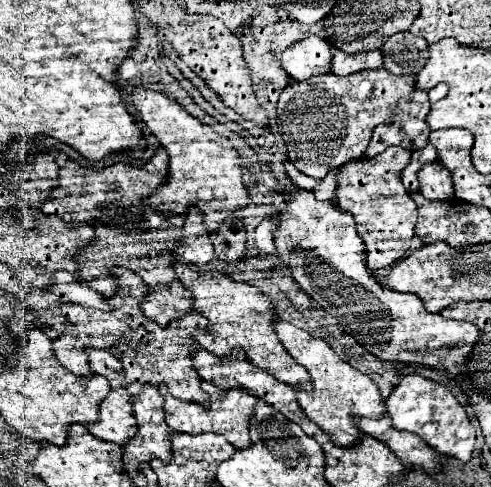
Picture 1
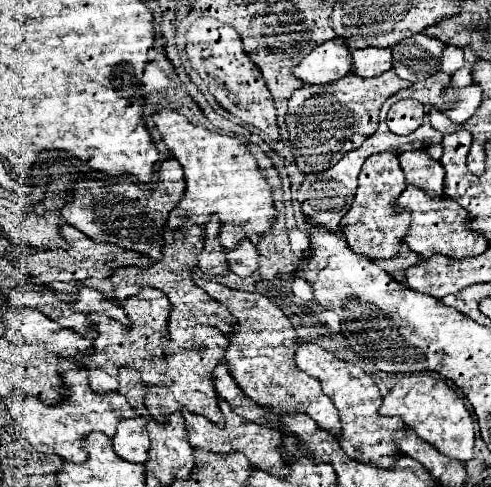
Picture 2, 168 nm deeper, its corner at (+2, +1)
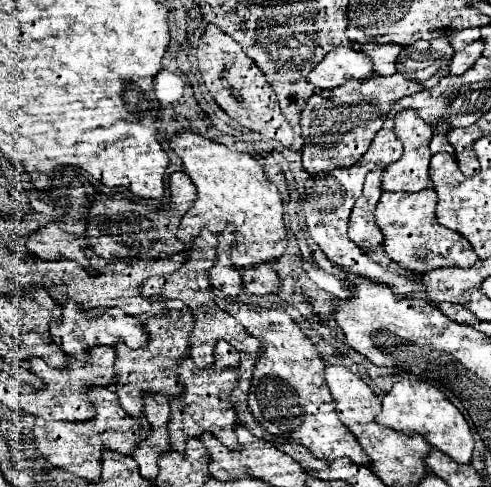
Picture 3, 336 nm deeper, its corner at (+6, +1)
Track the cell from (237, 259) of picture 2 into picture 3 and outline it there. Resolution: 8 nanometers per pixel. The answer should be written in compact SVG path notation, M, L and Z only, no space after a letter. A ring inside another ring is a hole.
M265 262L261 266L241 268L241 276L243 276L245 290L251 294L257 294L257 296L277 292L277 288L279 288L277 272L273 270L273 266L269 262Z

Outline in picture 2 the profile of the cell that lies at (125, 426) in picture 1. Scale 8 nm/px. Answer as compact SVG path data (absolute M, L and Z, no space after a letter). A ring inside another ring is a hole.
M143 408L137 410L137 416L131 420L121 420L121 426L117 430L117 438L113 438L113 450L129 460L143 464L147 460L149 452L149 436L147 436L147 422L149 414L143 412Z

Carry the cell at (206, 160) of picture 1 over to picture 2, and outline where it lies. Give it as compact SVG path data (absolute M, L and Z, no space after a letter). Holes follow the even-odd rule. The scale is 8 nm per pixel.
M165 108L159 110L153 120L161 132L163 142L183 166L187 180L185 198L169 214L169 226L183 226L187 220L195 224L207 224L209 216L217 214L223 218L223 224L231 224L223 228L219 236L225 250L237 248L237 244L243 240L255 242L259 236L271 232L279 214L273 204L273 192L267 180L261 176L259 166L243 140L193 126L185 116Z

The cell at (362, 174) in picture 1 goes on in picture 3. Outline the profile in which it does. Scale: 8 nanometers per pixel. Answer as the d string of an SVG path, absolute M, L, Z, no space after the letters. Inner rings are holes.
M377 166L377 170L371 170L367 174L363 194L357 198L357 202L351 210L351 218L349 218L349 238L363 252L371 252L383 244L383 234L381 234L379 226L375 224L375 216L373 216L373 210L383 192L381 174L383 174L381 166Z

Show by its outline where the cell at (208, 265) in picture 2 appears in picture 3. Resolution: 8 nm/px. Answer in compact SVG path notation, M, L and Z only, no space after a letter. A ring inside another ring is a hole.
M217 252L217 264L209 270L209 282L213 288L221 290L225 296L237 296L243 290L241 270L233 266L229 256Z

